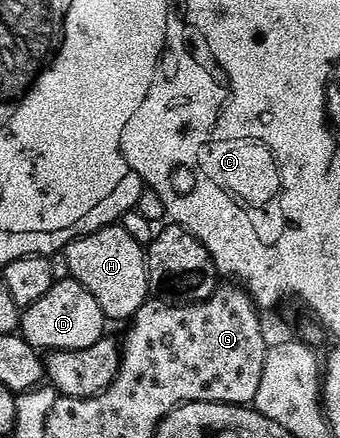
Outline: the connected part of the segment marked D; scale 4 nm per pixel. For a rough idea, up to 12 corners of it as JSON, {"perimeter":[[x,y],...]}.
{"perimeter":[[54,282],[24,307],[19,334],[38,352],[82,350],[106,337],[95,296]]}

